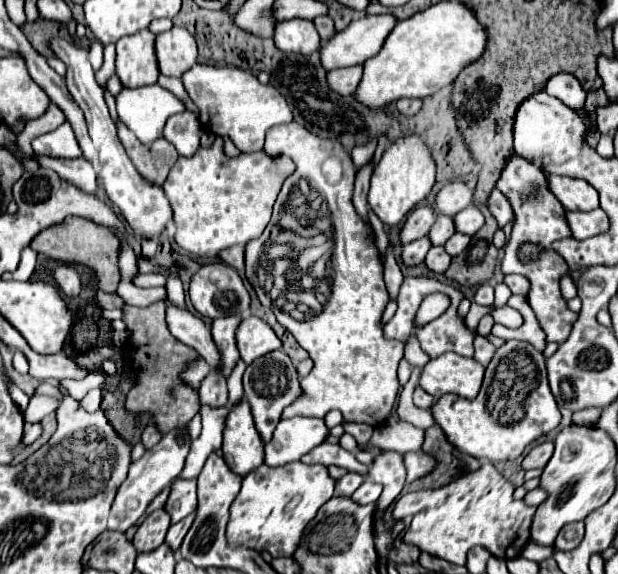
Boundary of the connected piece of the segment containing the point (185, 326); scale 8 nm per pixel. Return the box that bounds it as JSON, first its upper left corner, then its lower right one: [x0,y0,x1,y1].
[166,301,222,369]

